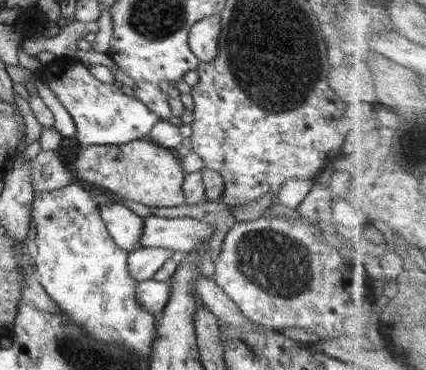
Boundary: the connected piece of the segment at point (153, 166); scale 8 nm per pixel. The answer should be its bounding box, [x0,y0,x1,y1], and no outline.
[69,138,185,208]

